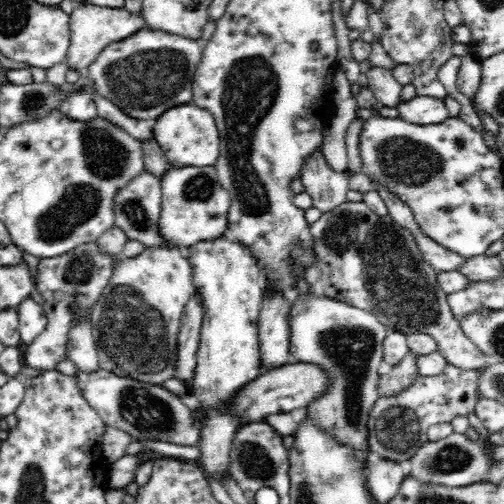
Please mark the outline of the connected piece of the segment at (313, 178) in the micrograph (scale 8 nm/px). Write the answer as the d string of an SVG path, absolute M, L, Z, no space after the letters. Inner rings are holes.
M323 146L303 160L300 170L299 179L304 190L312 197L314 208L326 213L347 202L350 174L330 168Z

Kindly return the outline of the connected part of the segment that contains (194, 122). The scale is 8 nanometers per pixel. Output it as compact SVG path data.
M186 104L169 109L153 124L153 137L175 167L214 166L220 157L220 132L214 116L206 109Z

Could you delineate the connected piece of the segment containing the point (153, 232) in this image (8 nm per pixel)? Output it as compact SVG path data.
M143 171L138 178L134 178L126 188L122 188L118 192L115 199L115 216L116 225L122 228L130 240L136 240L140 244L144 244L146 248L176 248L187 256L187 248L170 243L164 235L162 235L162 227L160 227L161 209L162 209L162 185L161 181L149 172Z

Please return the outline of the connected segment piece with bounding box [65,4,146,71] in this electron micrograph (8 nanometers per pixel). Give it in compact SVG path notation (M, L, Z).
M95 4L76 7L70 14L69 25L72 42L70 42L70 50L68 50L65 62L69 68L81 71L86 70L86 65L89 65L109 42L132 36L135 32L146 27L141 13L130 11L125 5L112 8Z

